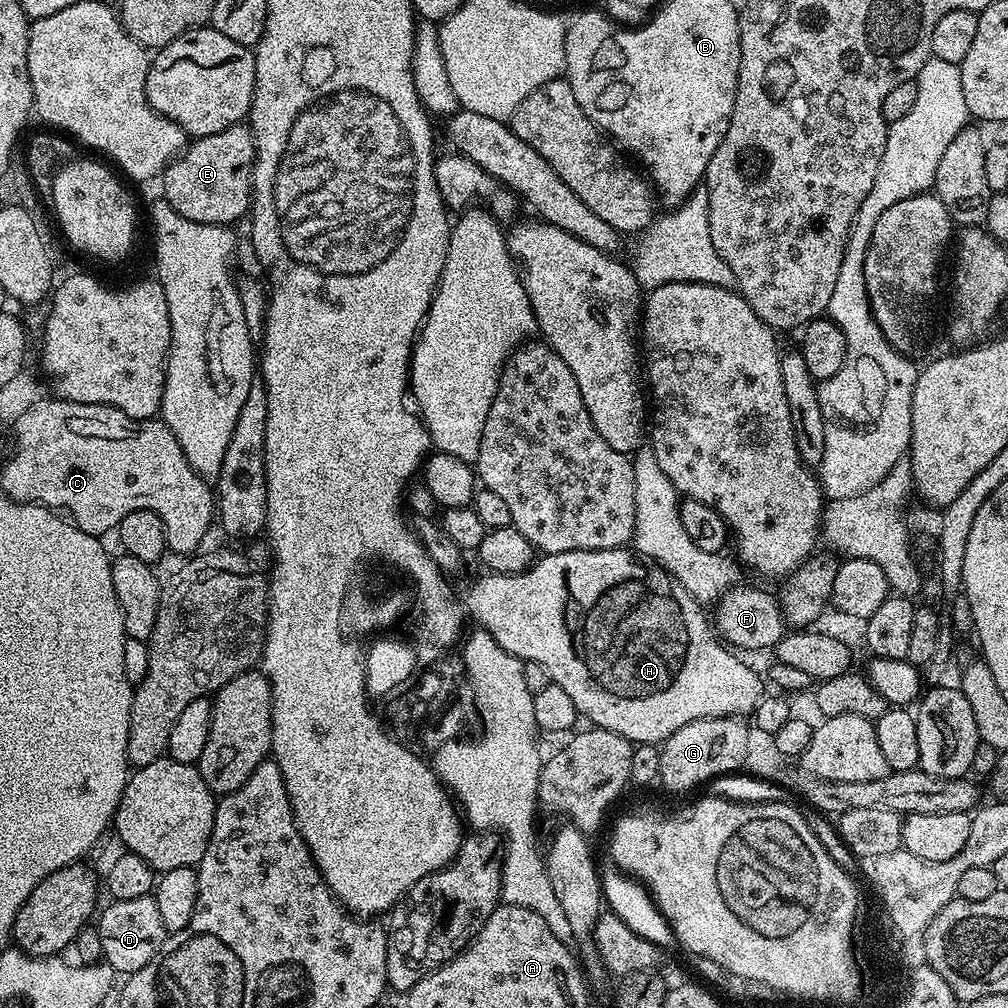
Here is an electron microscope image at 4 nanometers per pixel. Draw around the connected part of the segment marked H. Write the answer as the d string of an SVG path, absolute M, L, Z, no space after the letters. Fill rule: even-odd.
M625 546L622 548L611 548L610 550L574 550L573 552L563 552L562 554L544 554L541 555L539 559L535 561L535 563L533 563L531 568L528 568L524 572L519 572L518 574L510 574L509 576L507 576L506 574L498 574L497 572L488 572L487 574L483 575L484 576L478 577L477 580L474 581L473 584L465 590L464 596L462 592L462 607L465 613L467 613L467 615L471 617L471 619L473 616L473 618L476 619L478 623L480 623L477 625L479 625L479 627L483 629L483 631L489 632L489 634L494 638L494 642L498 642L498 646L502 646L502 650L506 650L510 654L514 654L520 660L533 660L536 663L540 663L542 667L544 667L545 670L548 672L549 681L551 681L551 683L557 684L558 686L562 686L562 690L566 690L566 694L570 694L570 702L574 702L577 713L579 713L579 715L583 717L583 719L585 716L585 718L588 719L587 723L589 725L595 726L597 728L605 728L606 730L610 730L611 732L617 732L618 734L622 734L622 738L631 740L633 745L659 745L666 738L670 738L670 734L674 734L674 730L678 730L682 726L686 726L690 722L694 722L695 720L701 720L702 718L718 718L719 716L735 716L737 718L743 717L745 715L743 712L751 713L753 709L755 709L756 703L760 701L760 697L765 695L765 681L762 679L762 676L762 681L760 681L759 674L756 673L750 665L743 664L743 662L740 661L738 657L736 657L739 655L737 655L735 651L729 650L727 647L725 647L723 643L721 643L721 641L718 639L717 633L714 631L713 625L710 623L709 617L708 620L706 617L704 617L705 609L701 606L701 604L699 604L698 601L694 599L694 597L691 596L690 593L687 592L687 590L685 590L683 586L680 585L669 572L667 572L666 569L664 569L662 566L658 566L657 564L655 564L655 562L652 561L650 558L641 556L639 552L633 550L631 547Z

